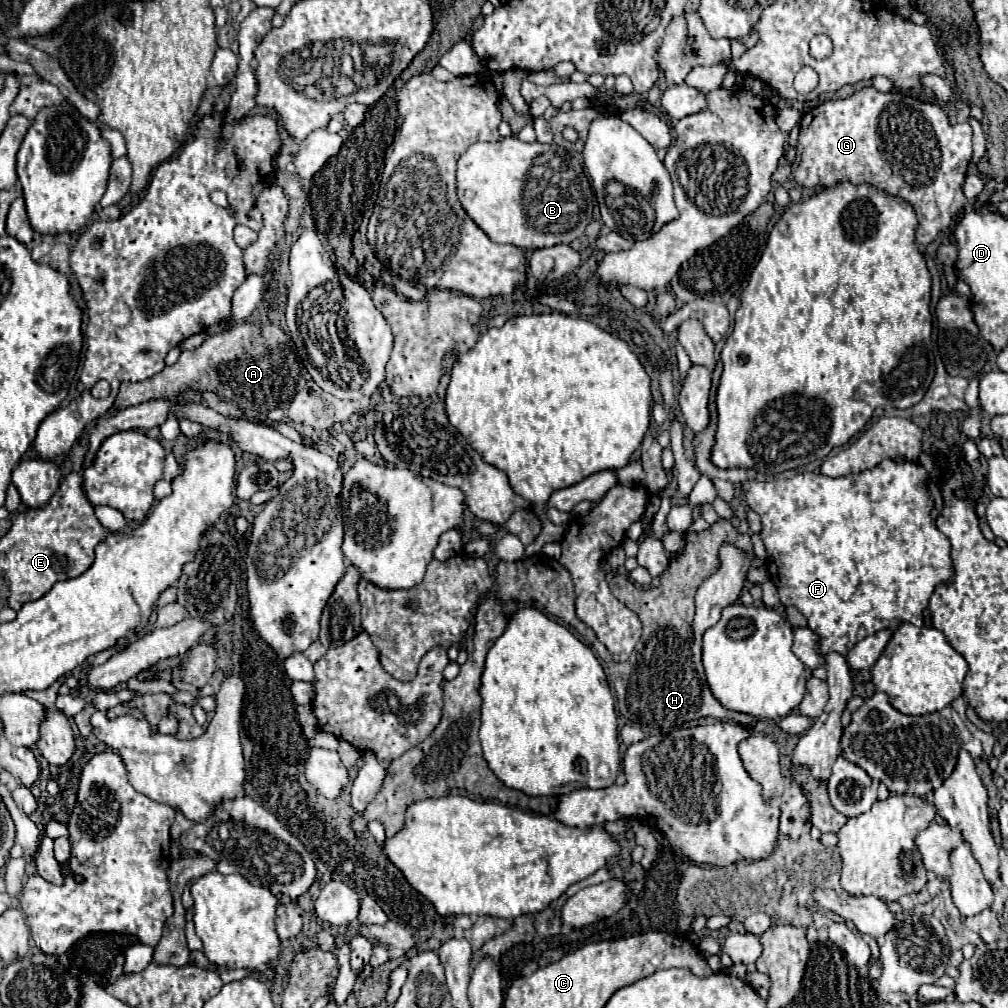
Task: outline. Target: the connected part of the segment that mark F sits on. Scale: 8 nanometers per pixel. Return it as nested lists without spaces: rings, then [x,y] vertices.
[[[883,459],[879,465],[875,465],[873,469],[855,473],[855,475],[845,475],[845,477],[827,477],[821,473],[811,473],[811,471],[803,471],[797,473],[789,479],[775,479],[775,481],[757,481],[757,479],[747,479],[743,483],[743,491],[745,491],[745,499],[747,505],[761,517],[761,539],[765,543],[767,549],[767,571],[769,571],[769,579],[777,585],[779,589],[779,599],[781,603],[793,605],[797,607],[809,621],[809,629],[813,629],[823,641],[819,643],[819,651],[823,655],[837,651],[847,655],[847,651],[861,641],[867,635],[873,635],[881,629],[895,629],[901,621],[913,623],[913,625],[923,625],[923,611],[929,605],[929,597],[933,595],[937,585],[947,585],[953,583],[953,561],[951,561],[951,543],[949,539],[937,529],[935,519],[931,517],[931,511],[935,509],[935,501],[927,495],[927,481],[929,473],[925,471],[923,465],[915,463],[915,461],[895,461],[895,459]]]

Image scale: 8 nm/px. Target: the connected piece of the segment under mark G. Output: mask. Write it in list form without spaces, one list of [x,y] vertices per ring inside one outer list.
[[[865,87],[863,91],[857,91],[847,99],[825,101],[805,113],[805,117],[801,119],[793,179],[809,189],[835,185],[839,181],[871,183],[877,189],[897,195],[911,203],[917,213],[917,243],[929,245],[939,237],[941,231],[955,223],[959,211],[967,203],[967,197],[961,189],[971,161],[971,131],[967,131],[967,125],[963,127],[965,131],[959,131],[959,125],[951,125],[941,105],[923,103],[919,99],[913,99],[911,95],[903,95],[897,91],[879,93],[873,87]]]

